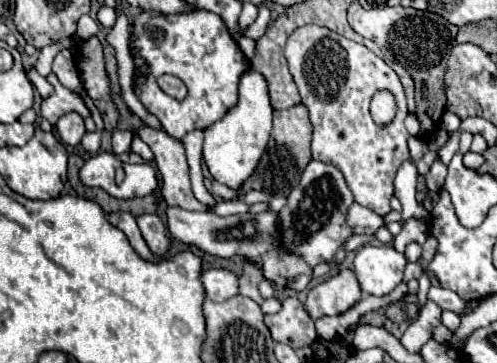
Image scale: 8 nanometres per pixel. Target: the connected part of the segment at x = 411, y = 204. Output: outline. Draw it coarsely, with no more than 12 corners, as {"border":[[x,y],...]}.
{"border":[[407,160],[395,176],[401,220],[429,212],[416,199],[417,166]]}

